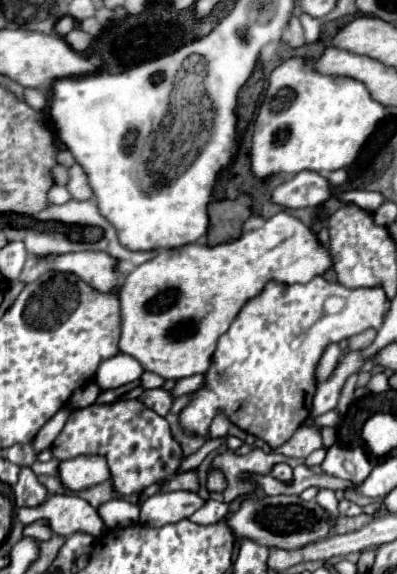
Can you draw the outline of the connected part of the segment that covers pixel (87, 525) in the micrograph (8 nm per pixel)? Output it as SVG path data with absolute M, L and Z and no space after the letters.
M48 494L48 498L34 508L18 508L16 518L22 524L46 520L50 530L58 536L70 536L72 532L100 536L106 532L96 508L92 508L86 500L70 494Z

